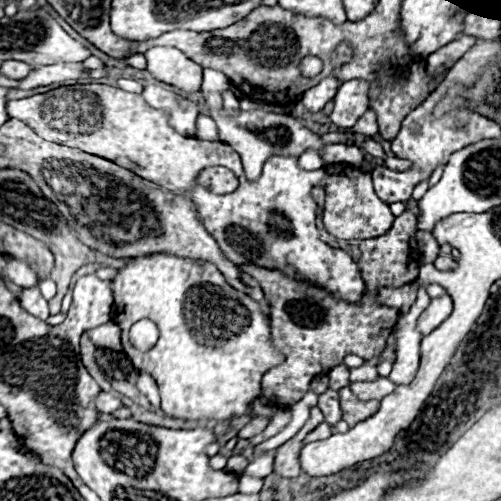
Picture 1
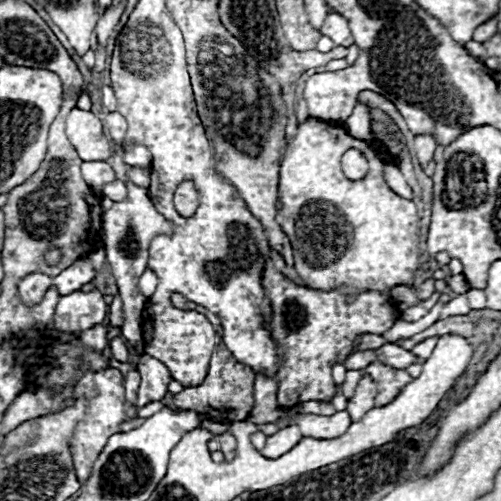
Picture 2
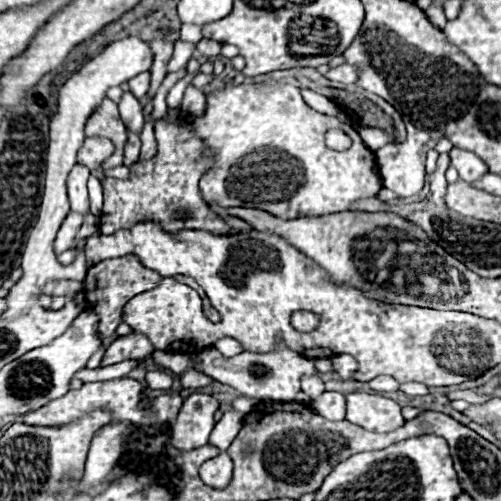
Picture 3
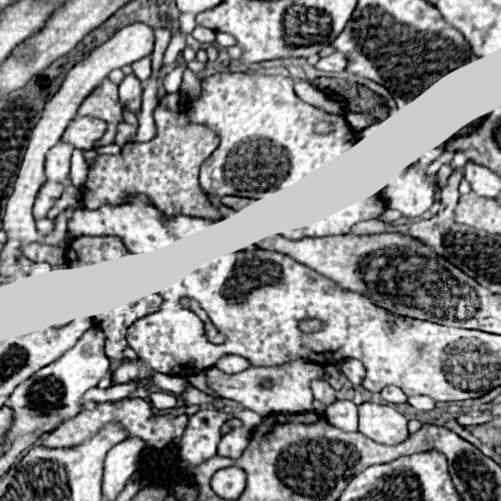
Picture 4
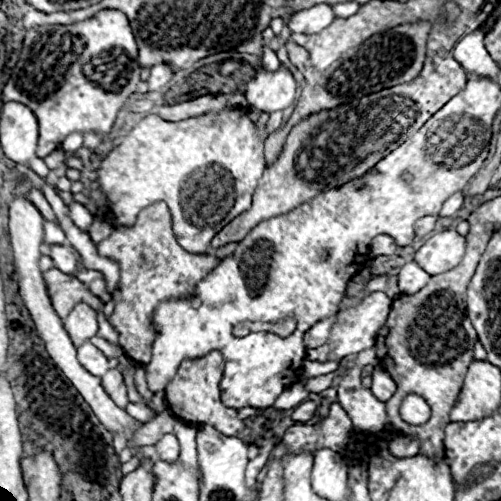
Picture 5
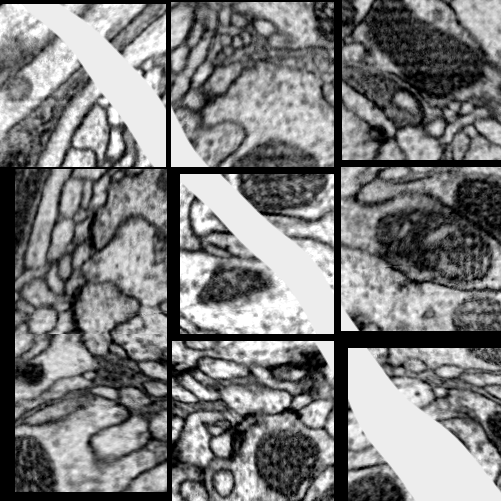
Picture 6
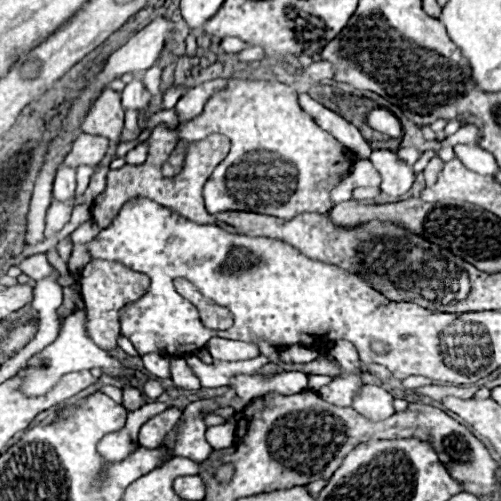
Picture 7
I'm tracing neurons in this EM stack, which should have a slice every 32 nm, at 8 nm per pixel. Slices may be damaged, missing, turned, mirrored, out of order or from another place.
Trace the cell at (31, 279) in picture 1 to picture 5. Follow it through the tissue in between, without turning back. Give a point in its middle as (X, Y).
(346, 9)

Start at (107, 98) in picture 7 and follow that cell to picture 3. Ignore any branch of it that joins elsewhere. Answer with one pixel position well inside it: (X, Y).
(107, 123)

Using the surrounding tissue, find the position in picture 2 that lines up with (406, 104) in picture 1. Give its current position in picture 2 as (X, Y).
(71, 375)

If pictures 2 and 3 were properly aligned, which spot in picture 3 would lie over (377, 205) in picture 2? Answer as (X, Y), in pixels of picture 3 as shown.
(295, 120)

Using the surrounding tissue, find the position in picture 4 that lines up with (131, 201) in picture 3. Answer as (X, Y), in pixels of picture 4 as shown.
(122, 180)

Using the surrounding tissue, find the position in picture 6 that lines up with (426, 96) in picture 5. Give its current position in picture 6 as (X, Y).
(498, 270)

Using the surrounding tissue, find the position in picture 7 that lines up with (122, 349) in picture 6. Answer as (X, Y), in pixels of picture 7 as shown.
(129, 341)

